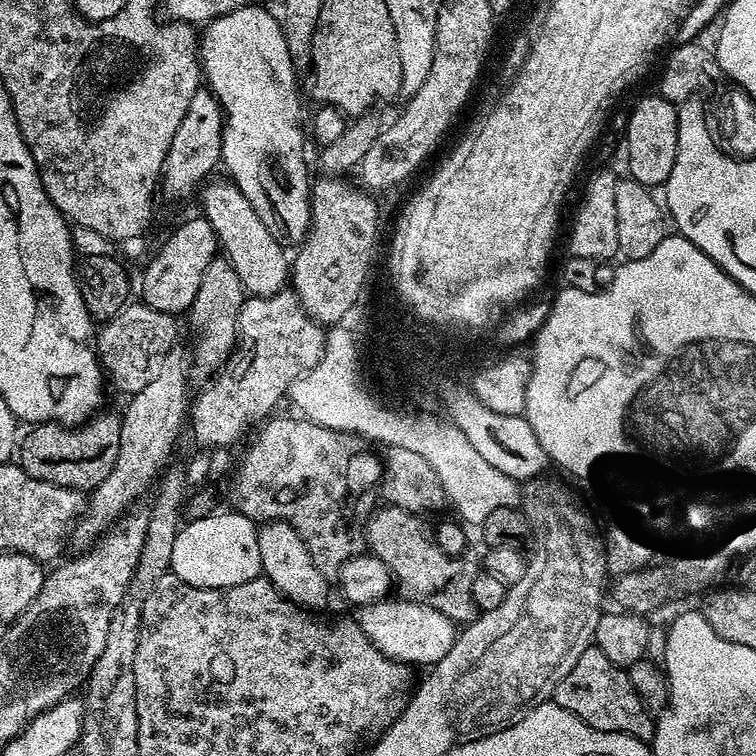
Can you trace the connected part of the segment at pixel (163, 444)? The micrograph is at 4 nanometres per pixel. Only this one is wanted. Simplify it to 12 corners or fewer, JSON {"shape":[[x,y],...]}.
{"shape":[[189,357],[131,393],[114,470],[78,524],[99,537],[163,473],[186,422]]}

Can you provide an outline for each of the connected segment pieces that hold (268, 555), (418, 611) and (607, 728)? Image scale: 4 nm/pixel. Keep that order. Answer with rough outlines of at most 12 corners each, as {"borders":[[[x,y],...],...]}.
{"borders":[[[285,520],[257,527],[263,579],[305,610],[328,582]],[[413,600],[359,605],[379,652],[437,664],[458,635],[446,614]],[[582,650],[554,703],[603,732],[651,741],[627,671]]]}

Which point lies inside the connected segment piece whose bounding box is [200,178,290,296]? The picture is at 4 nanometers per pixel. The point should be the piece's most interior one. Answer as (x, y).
(258, 258)

